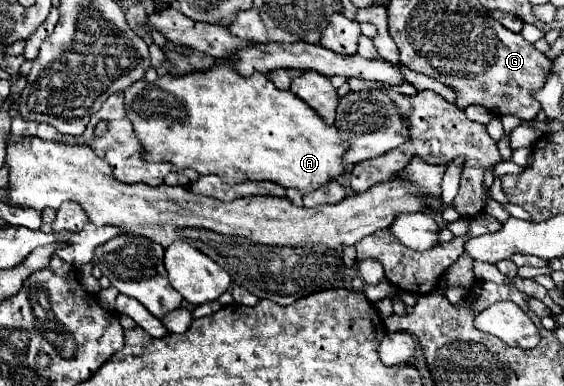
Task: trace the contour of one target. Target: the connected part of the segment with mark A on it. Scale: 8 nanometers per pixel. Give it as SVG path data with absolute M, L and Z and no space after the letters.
M218 64L216 70L208 70L208 74L186 74L184 78L172 78L166 74L152 84L140 80L124 90L124 94L128 118L146 150L144 160L148 162L170 162L178 170L192 168L204 176L214 174L228 186L246 180L266 180L284 188L296 188L302 196L346 172L352 172L354 168L352 164L342 166L342 156L350 144L340 138L338 128L328 126L304 100L292 92L276 90L260 72L240 78L240 74L236 74L232 68Z

